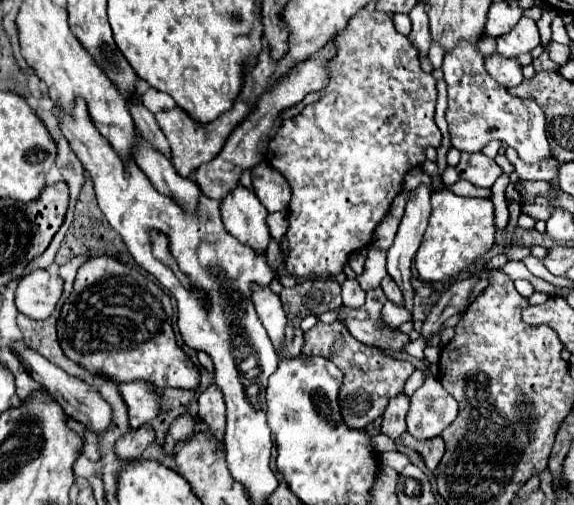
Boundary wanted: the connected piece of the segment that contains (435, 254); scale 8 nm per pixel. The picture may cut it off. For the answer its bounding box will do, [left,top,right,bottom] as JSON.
[414,189,494,281]

